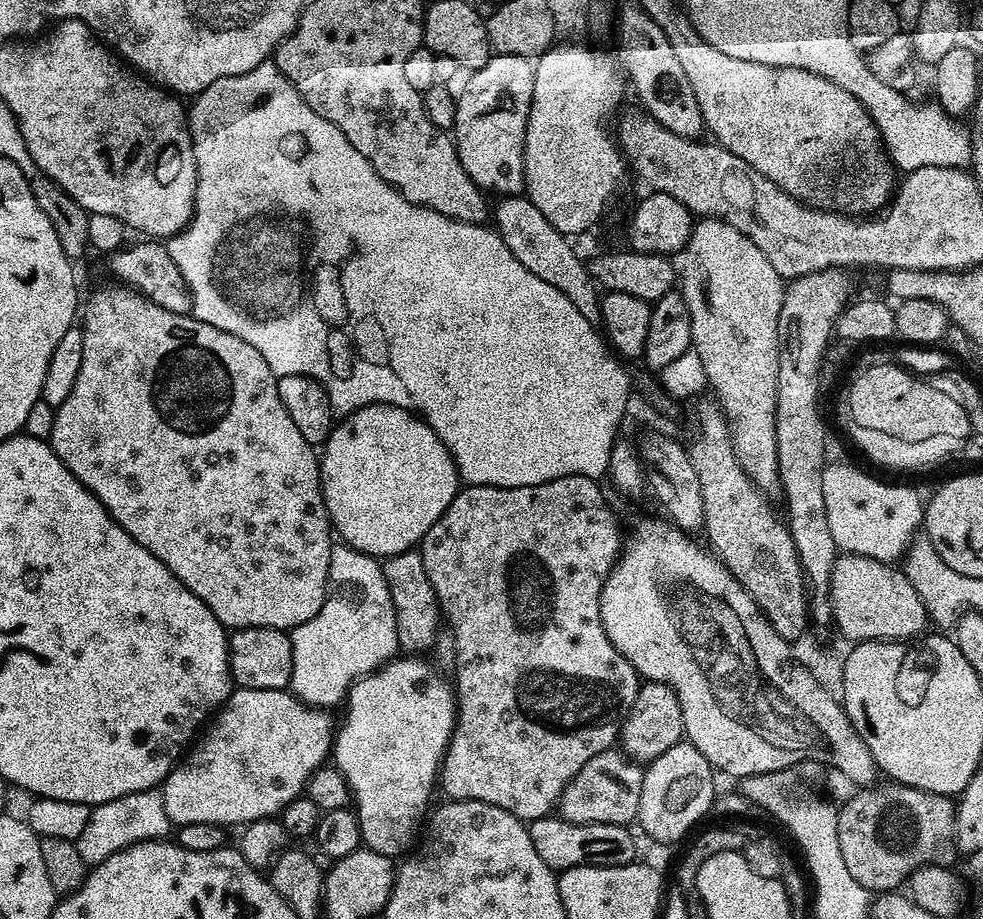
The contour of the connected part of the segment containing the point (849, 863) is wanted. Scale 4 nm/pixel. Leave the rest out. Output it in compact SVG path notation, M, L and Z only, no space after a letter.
M895 782L882 784L857 791L860 793L846 801L844 809L841 807L838 812L842 859L851 876L872 894L899 889L900 880L907 881L912 872L932 866L943 854L944 847L947 844L949 847L956 823L956 804L952 802L945 803L948 804L944 808L945 816L940 812L932 816L932 804L940 804L942 800L938 794Z

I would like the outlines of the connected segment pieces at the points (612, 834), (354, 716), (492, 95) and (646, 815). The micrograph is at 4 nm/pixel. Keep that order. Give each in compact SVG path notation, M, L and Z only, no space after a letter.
M549 814L531 821L527 829L530 842L534 842L534 851L557 873L583 864L626 866L638 860L633 829L622 824L575 824L559 814Z
M404 654L356 681L346 693L348 713L344 716L344 725L341 728L339 725L334 732L334 764L352 789L354 811L360 819L360 839L383 856L400 858L413 847L425 823L429 811L428 799L432 796L432 787L437 787L444 753L456 728L457 707L453 685L449 681L447 684L435 672L437 669L429 664L419 655Z
M499 54L493 55L491 60L488 60L486 66L471 73L467 78L468 81L464 84L464 89L458 92L456 102L456 127L454 129L454 143L456 145L456 153L462 162L462 166L466 170L466 174L470 174L470 178L481 190L485 193L497 192L497 197L503 198L506 196L518 196L525 191L524 187L524 139L526 138L526 126L528 125L528 115L530 114L530 106L532 105L532 95L534 94L534 78L536 70L533 61L526 56L502 56Z
M681 742L670 746L666 754L644 768L638 824L664 844L682 839L707 812L713 811L718 795L715 778L712 764L694 745Z

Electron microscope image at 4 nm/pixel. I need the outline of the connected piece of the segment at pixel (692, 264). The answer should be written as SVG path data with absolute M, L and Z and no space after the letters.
M700 218L693 223L686 246L678 254L678 291L683 296L692 327L692 348L702 358L708 388L716 391L719 407L728 422L732 449L742 470L761 490L780 488L776 449L776 395L778 394L778 314L786 281L770 266L766 254L734 226L721 220Z

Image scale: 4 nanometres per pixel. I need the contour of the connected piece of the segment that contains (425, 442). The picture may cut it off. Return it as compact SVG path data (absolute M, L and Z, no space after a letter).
M371 404L341 419L333 427L328 439L324 441L319 462L320 489L324 495L324 505L328 511L328 519L332 521L335 535L343 543L347 544L349 548L357 548L358 551L377 558L387 558L389 556L397 556L403 552L413 551L428 533L430 526L434 526L434 522L438 522L438 518L442 518L446 506L450 506L450 502L456 497L457 492L462 487L456 460L448 453L448 448L440 441L438 434L434 434L432 427L424 420L421 420L417 413L406 408L390 406L389 404Z

